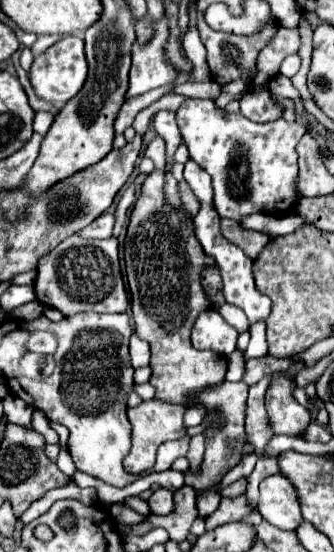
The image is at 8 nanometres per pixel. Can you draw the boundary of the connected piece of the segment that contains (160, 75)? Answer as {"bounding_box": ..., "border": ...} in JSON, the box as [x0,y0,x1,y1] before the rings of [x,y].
{"bounding_box":[125,18,177,100],"border":[[[165,18],[153,26],[151,42],[147,42],[145,46],[139,46],[135,42],[133,66],[129,72],[129,90],[125,94],[127,100],[175,82],[177,70],[173,70],[173,66],[165,62],[165,54],[163,54],[165,42],[167,42],[167,20]]]}

